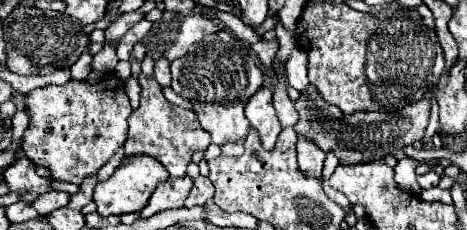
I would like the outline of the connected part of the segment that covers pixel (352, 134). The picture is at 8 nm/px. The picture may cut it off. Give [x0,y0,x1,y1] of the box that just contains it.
[294,84,430,164]

